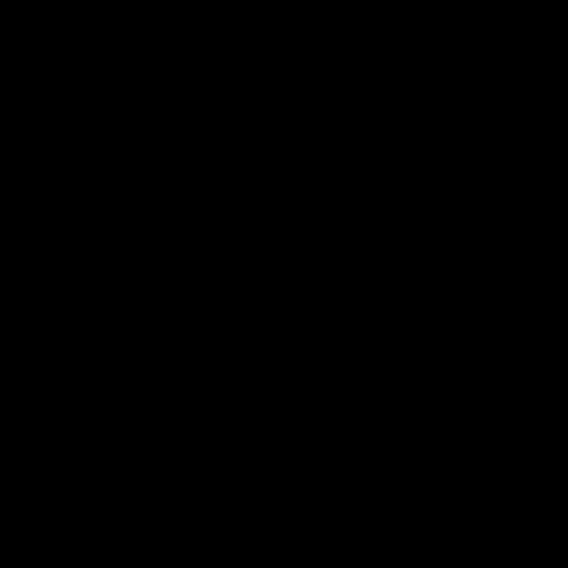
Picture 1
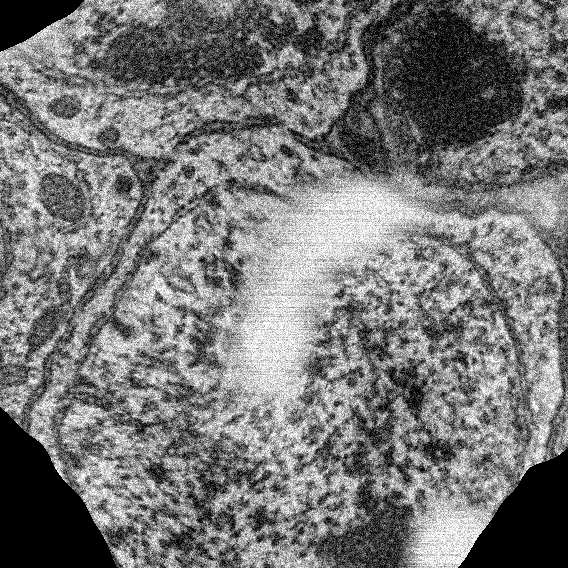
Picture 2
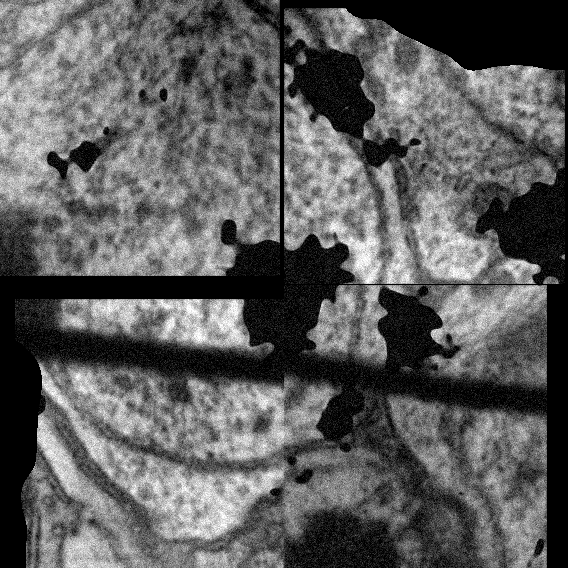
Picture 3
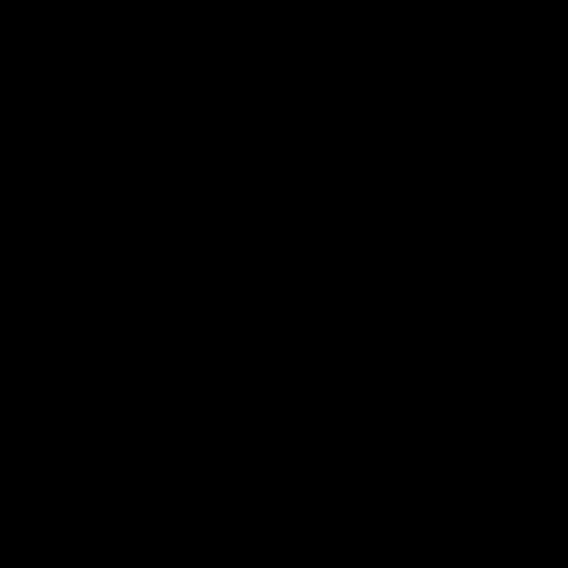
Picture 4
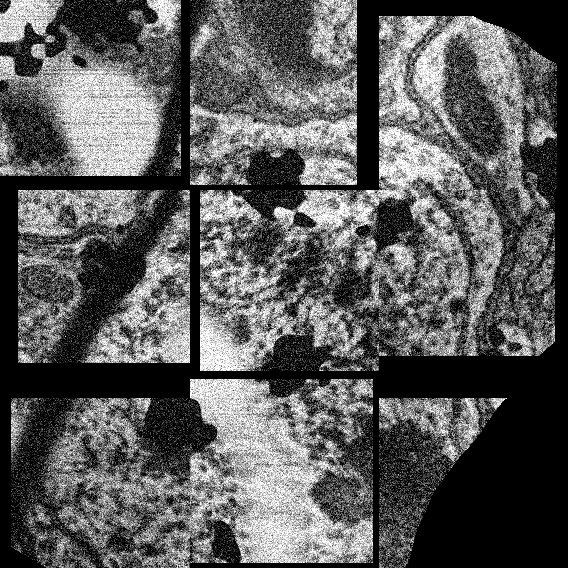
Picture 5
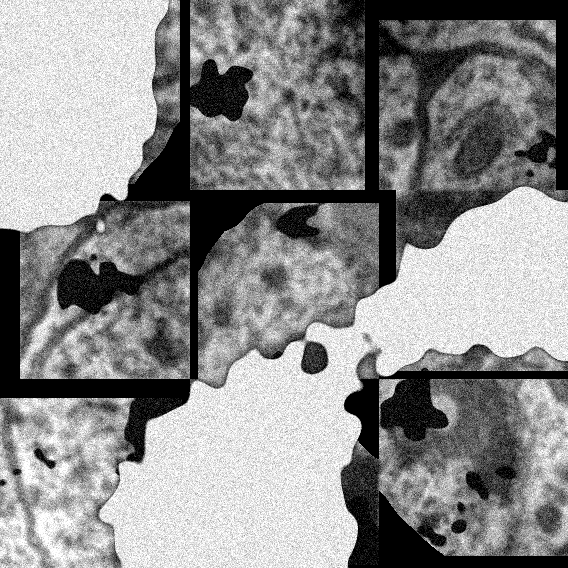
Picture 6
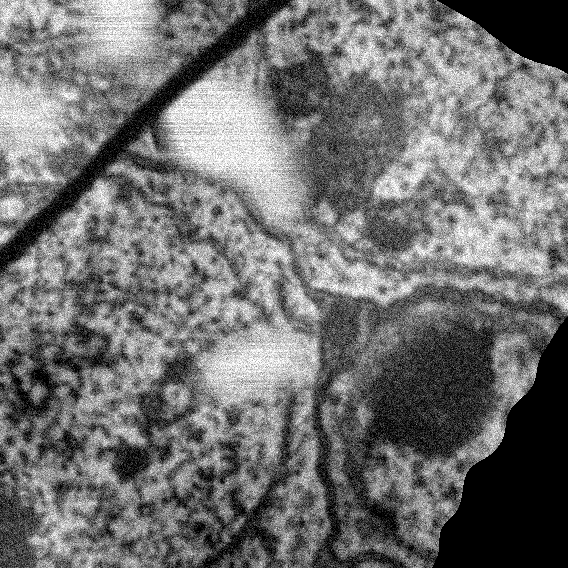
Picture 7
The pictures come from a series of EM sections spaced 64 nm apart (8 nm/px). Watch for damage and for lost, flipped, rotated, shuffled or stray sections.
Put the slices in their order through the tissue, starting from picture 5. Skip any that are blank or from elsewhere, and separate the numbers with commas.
5, 7, 2, 6, 3

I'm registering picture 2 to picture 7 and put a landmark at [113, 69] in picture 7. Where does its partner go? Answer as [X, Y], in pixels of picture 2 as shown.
[9, 218]

